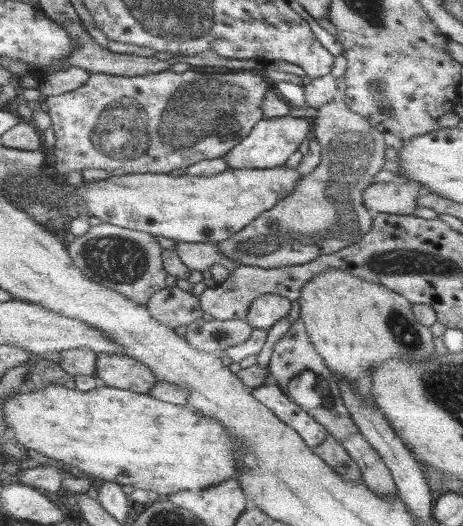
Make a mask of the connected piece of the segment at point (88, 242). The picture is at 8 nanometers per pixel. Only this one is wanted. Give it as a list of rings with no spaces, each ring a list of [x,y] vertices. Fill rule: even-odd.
[[[101,222],[98,225],[91,225],[83,236],[77,236],[75,240],[66,243],[66,249],[74,265],[85,274],[85,277],[107,289],[113,289],[122,293],[125,297],[139,305],[146,305],[149,298],[156,291],[167,287],[167,284],[165,284],[167,273],[162,264],[163,249],[157,240],[155,240],[155,236],[147,232]]]

